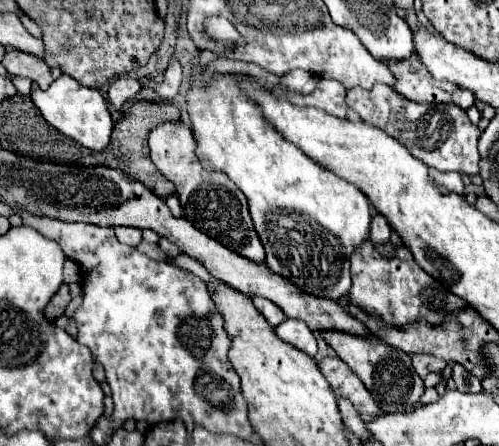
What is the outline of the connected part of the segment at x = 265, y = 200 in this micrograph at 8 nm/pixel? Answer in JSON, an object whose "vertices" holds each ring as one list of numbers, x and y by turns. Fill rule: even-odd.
{"vertices":[[194,57,192,61,192,87,188,89,188,95,186,95,186,101,188,101,188,115,190,115,190,121,192,121,192,133,194,133,194,139,196,139,196,155,202,163,204,169,218,169,218,171,224,171,246,195,248,199,248,207,250,207,250,215,252,215,252,221,254,221,254,227,256,227,256,233,266,249,266,265,282,275,284,279,288,279,292,285,296,285,298,289,302,289,304,293,310,293,310,295,316,295,316,297,326,297,326,299,340,299,342,295,346,295,350,291,350,253,360,247,366,237,368,237,368,227,370,227,370,221,372,221,372,213,370,213,370,203,368,203,368,197,356,189,352,183,348,183,346,179,338,177,336,173,328,171,326,167,314,163,298,145,286,141,268,121,266,117,262,115,262,109,240,89,240,77,244,75,236,75,236,73,218,73,214,71,210,81,204,85,202,83,202,75,208,71,208,65,202,63,200,57]]}

